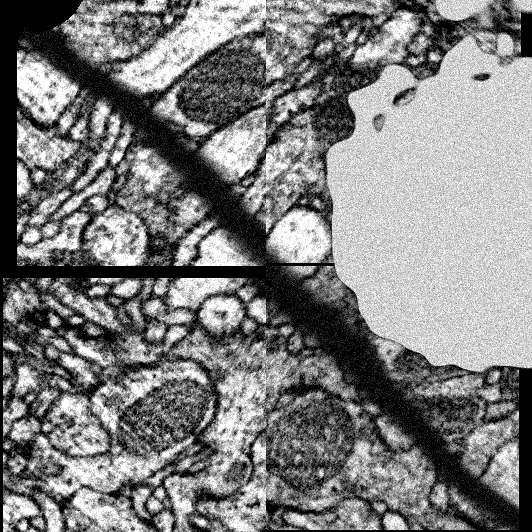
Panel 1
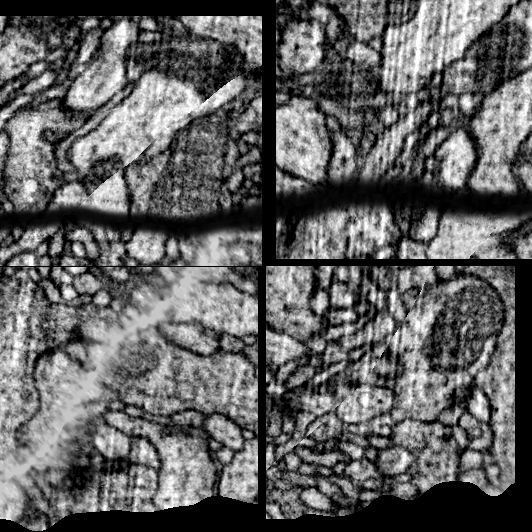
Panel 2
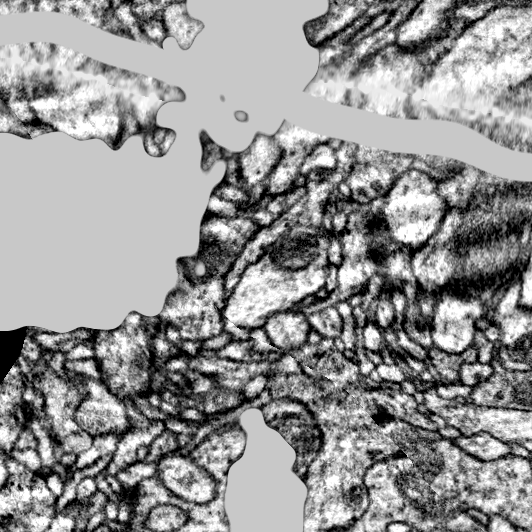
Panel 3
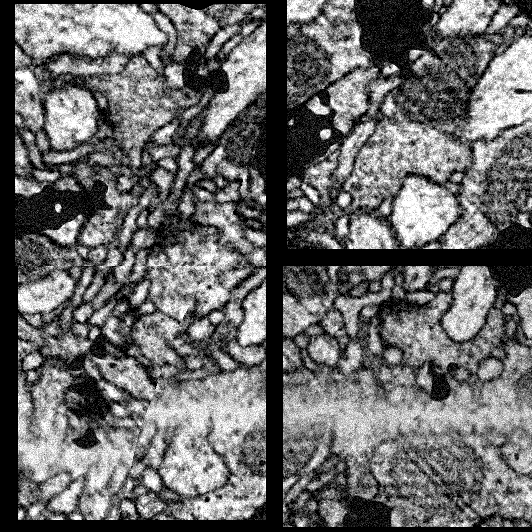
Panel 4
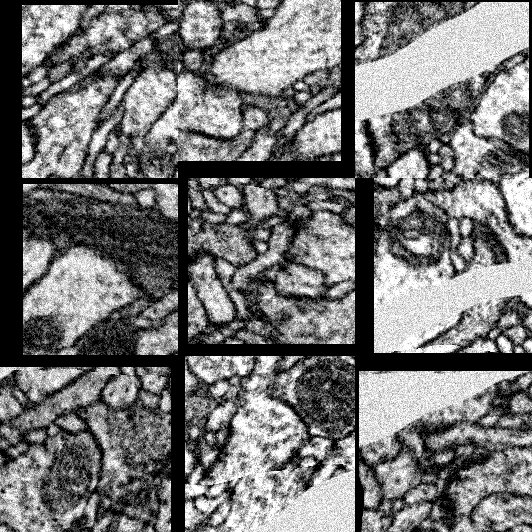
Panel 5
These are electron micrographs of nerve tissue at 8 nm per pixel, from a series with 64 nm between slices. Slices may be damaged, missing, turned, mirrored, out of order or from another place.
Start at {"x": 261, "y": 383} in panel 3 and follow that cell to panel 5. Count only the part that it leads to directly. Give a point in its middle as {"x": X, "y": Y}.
{"x": 73, "y": 425}

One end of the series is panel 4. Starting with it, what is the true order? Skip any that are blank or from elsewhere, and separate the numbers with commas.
4, 1, 3, 2, 5

